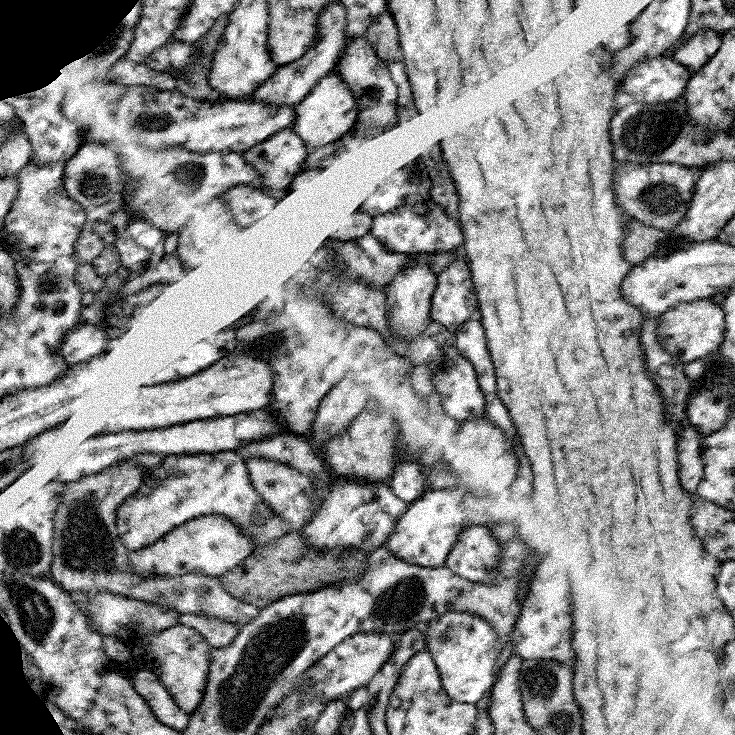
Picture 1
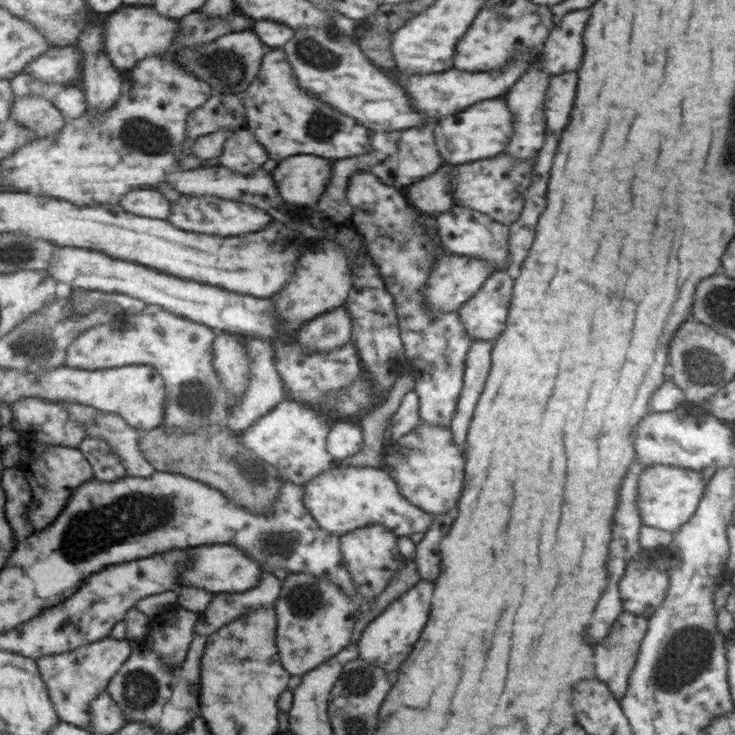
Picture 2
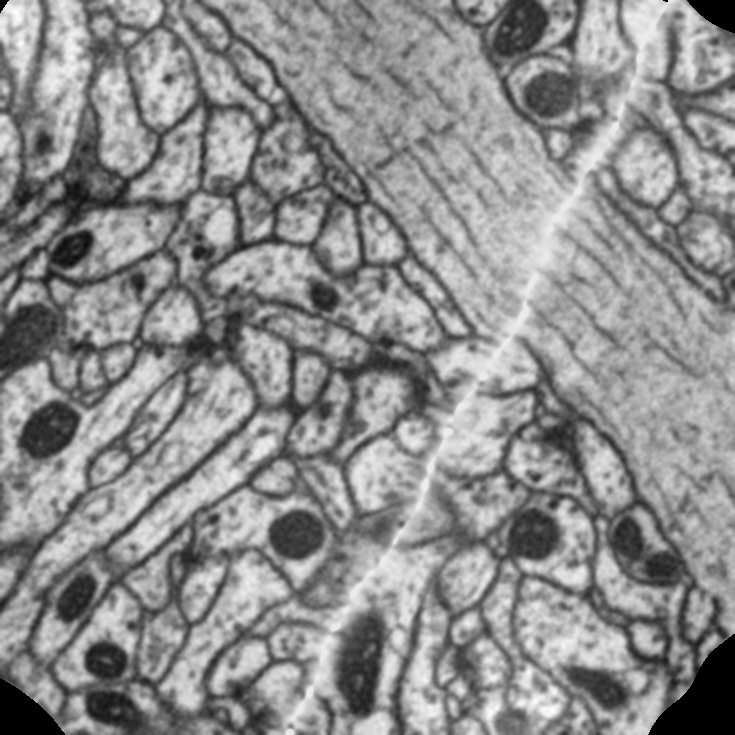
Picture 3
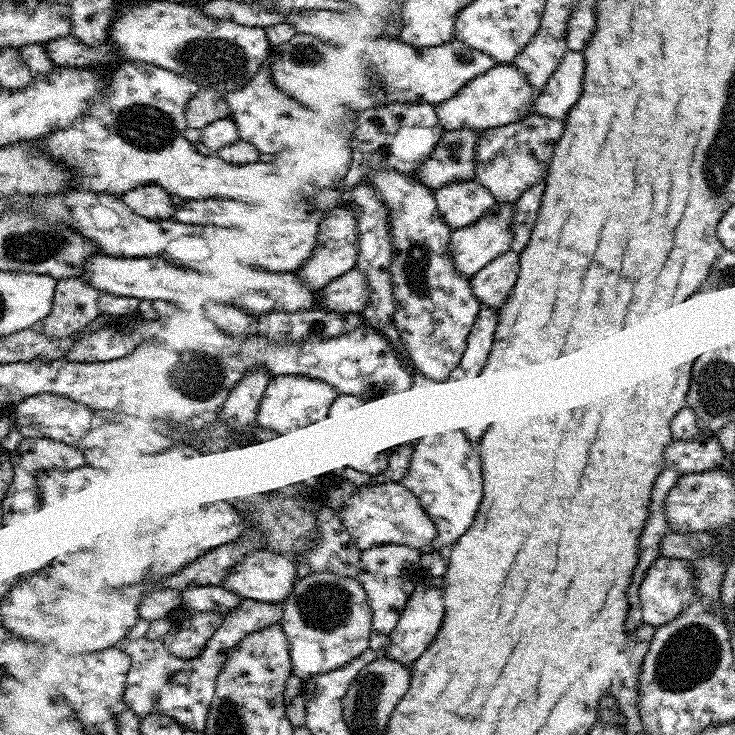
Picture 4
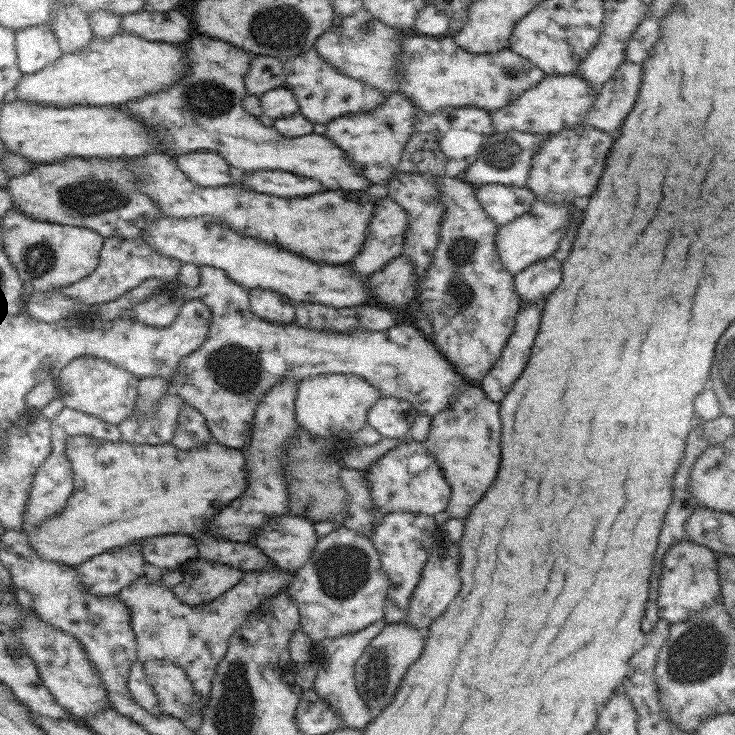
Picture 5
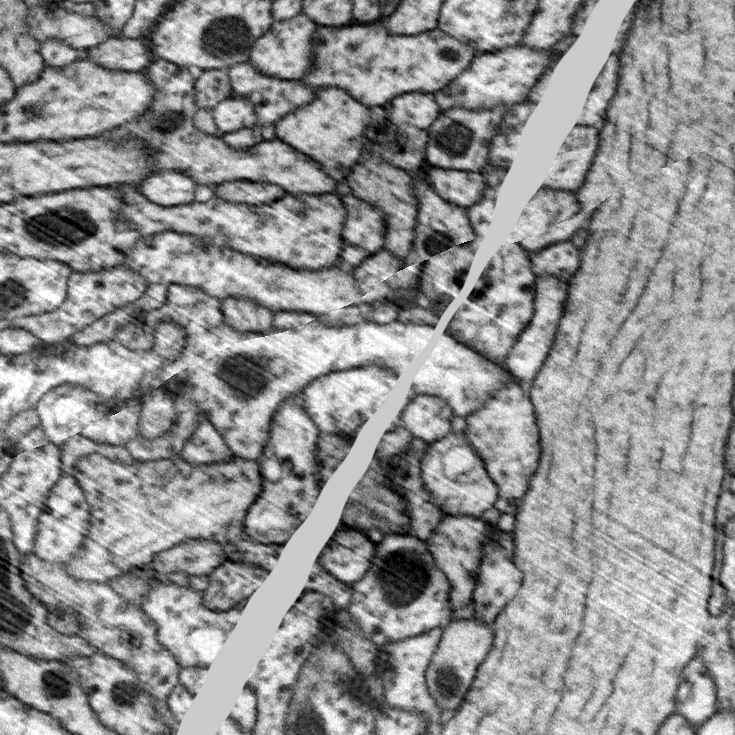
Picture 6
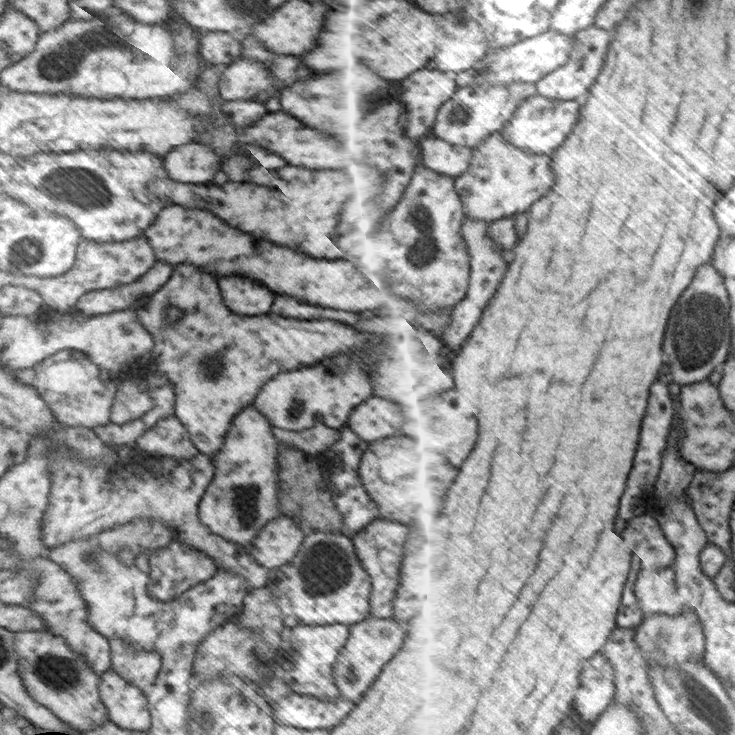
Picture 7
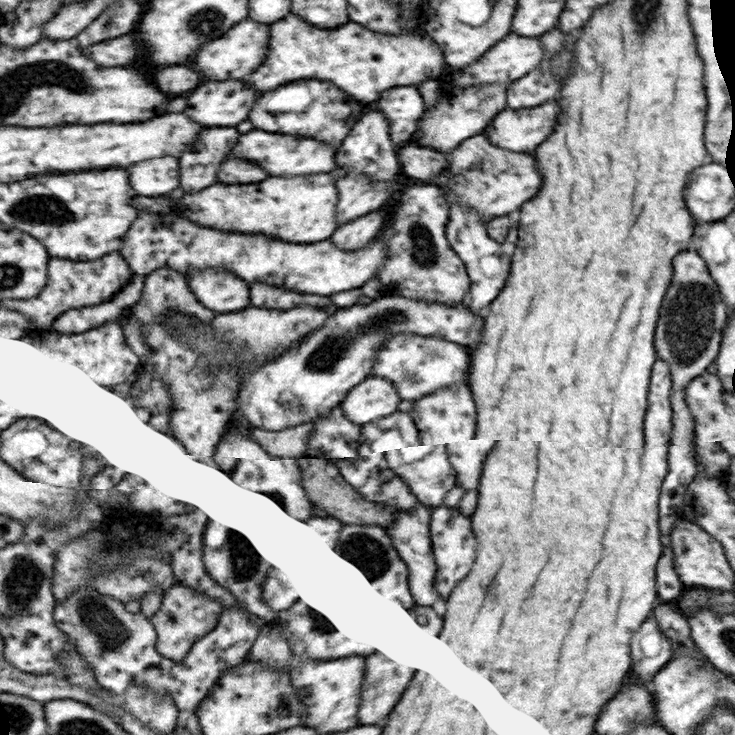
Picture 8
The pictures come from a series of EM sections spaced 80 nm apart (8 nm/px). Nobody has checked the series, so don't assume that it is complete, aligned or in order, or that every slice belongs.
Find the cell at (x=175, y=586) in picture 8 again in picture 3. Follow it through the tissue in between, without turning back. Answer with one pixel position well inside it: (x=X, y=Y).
(x=484, y=661)

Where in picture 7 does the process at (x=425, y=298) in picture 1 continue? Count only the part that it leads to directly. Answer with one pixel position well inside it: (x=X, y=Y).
(x=501, y=182)

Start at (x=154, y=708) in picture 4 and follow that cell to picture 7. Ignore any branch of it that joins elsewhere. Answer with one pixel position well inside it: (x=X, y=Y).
(x=118, y=599)

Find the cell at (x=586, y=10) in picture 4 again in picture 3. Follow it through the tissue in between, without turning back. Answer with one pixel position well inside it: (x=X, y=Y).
(x=217, y=35)

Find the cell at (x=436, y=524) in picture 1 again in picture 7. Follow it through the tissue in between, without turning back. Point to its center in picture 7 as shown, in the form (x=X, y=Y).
(x=389, y=471)

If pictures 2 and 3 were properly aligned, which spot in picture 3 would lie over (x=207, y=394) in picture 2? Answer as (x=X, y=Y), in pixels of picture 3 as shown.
(x=296, y=524)

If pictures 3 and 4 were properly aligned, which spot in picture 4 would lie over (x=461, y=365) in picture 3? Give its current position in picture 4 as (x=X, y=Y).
(x=442, y=458)

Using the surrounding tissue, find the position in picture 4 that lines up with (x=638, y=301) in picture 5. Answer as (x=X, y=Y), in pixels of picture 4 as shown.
(x=598, y=285)

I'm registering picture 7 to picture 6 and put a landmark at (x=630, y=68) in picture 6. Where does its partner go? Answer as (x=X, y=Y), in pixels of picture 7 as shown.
(x=614, y=48)

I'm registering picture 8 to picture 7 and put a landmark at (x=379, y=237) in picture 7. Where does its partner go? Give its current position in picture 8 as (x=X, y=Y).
(x=379, y=250)

